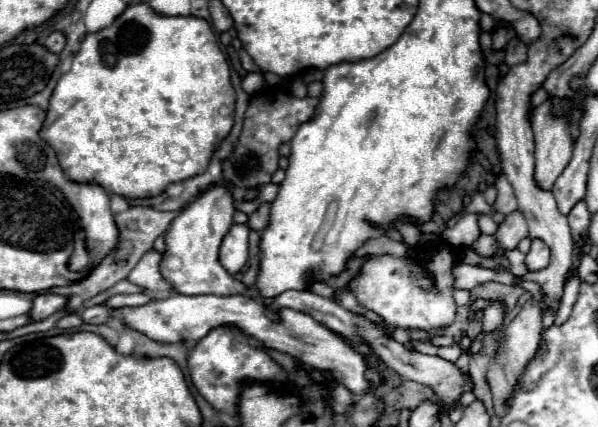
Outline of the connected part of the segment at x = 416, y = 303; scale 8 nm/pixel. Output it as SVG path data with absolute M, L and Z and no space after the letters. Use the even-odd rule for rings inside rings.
M440 243L438 247L424 247L420 259L424 261L426 269L432 273L434 277L434 287L438 289L438 293L426 293L420 287L414 285L412 275L406 267L404 259L396 259L390 255L380 255L380 257L368 257L362 275L356 277L350 283L350 291L356 295L356 299L376 311L378 315L382 315L384 323L382 329L386 333L390 333L394 327L404 327L404 329L434 329L434 327L446 327L454 321L456 315L456 303L452 299L452 265L458 261L458 253L462 249L456 249L452 245Z

